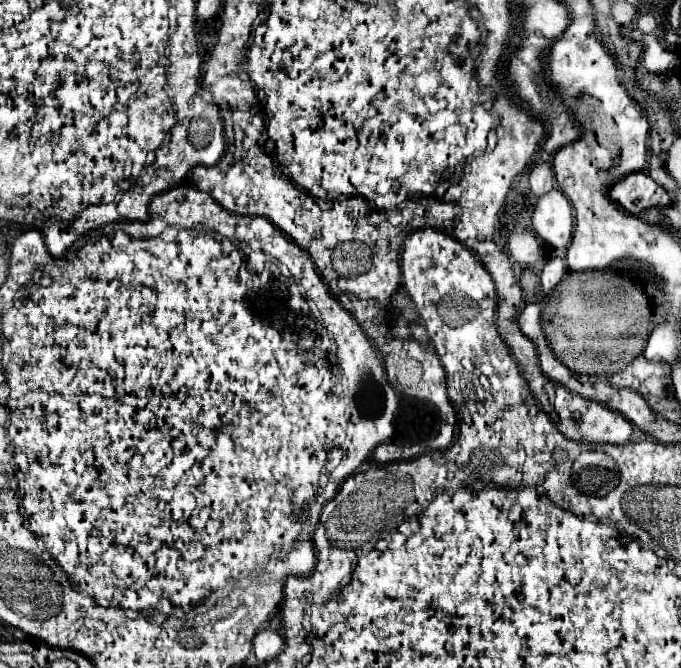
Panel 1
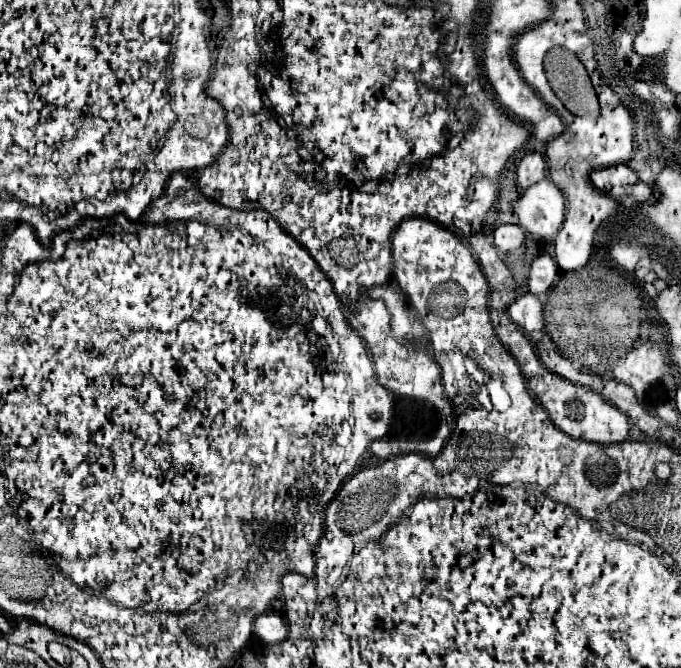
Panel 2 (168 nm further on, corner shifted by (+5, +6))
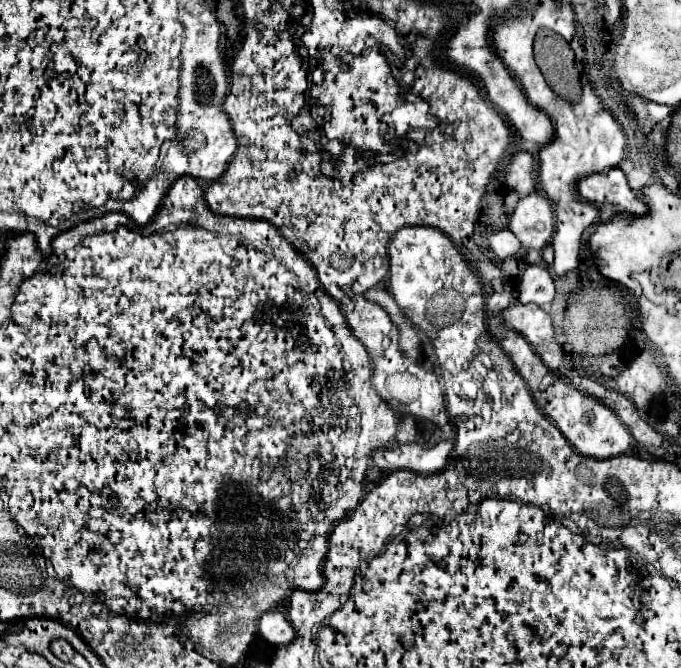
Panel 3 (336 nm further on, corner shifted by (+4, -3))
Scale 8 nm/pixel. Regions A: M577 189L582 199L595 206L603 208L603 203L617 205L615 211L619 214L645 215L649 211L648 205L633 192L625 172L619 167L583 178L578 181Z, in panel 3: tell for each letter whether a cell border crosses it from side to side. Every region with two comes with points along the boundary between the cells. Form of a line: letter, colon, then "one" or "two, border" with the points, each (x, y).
A: one

